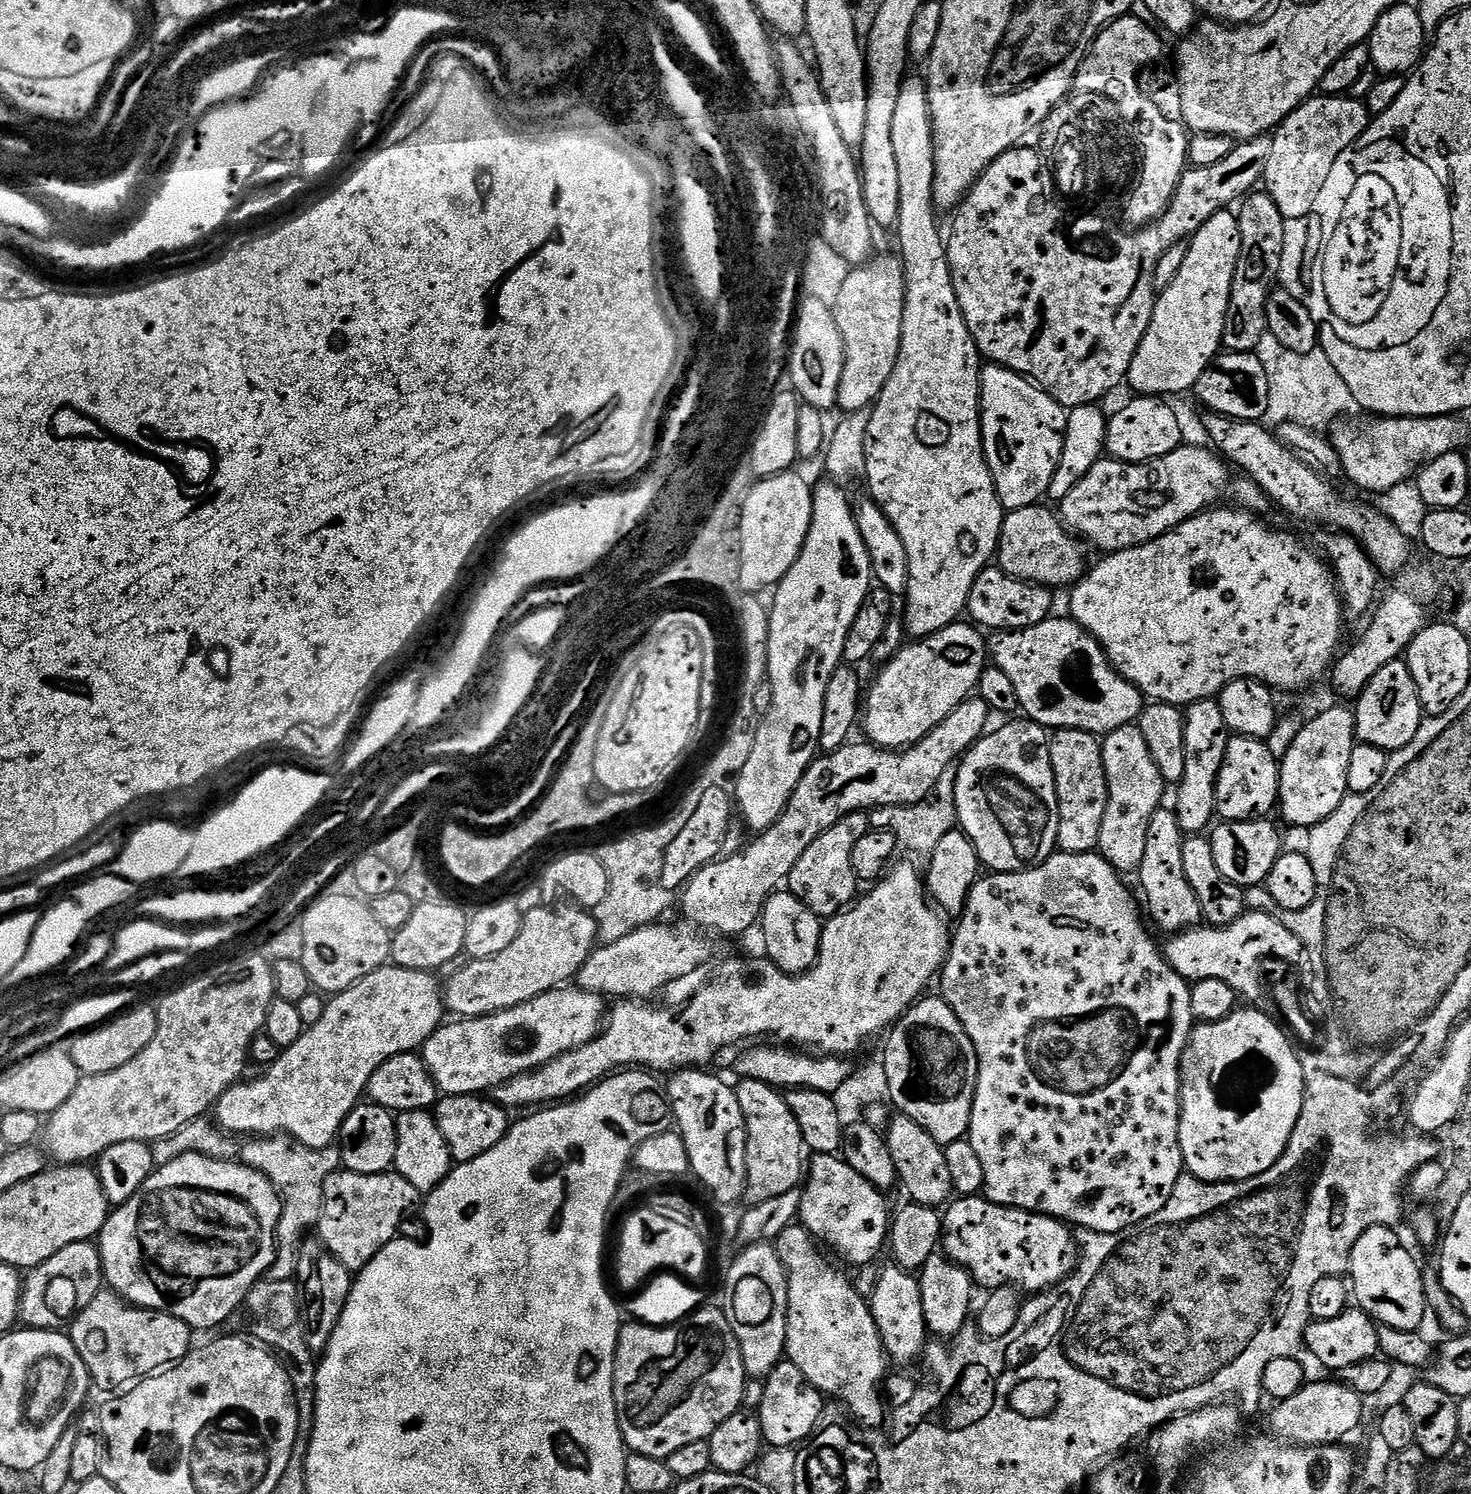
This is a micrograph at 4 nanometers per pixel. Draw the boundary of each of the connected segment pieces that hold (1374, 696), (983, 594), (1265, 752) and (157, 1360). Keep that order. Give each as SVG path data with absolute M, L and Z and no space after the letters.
M1401 658L1382 666L1374 678L1362 690L1362 694L1357 696L1354 701L1354 711L1356 713L1356 738L1359 743L1378 746L1386 753L1397 752L1402 746L1406 746L1418 734L1420 721L1425 719L1424 707L1418 698L1418 686L1414 686L1414 678L1408 669L1407 659Z
M999 566L983 568L970 590L966 609L973 625L987 630L1015 630L1038 626L1038 622L1049 619L1052 612L1051 591L1040 586L1033 586L1023 580L1013 580Z
M1233 735L1226 746L1226 758L1216 783L1216 816L1224 822L1263 820L1273 815L1279 799L1280 760L1265 741Z
M101 1290L86 1306L76 1315L76 1319L70 1325L70 1335L74 1342L74 1350L86 1362L88 1379L96 1384L104 1394L116 1394L127 1389L138 1380L144 1380L147 1376L155 1376L157 1372L172 1367L180 1360L185 1360L194 1347L194 1330L186 1322L174 1318L169 1312L155 1312L152 1308L137 1308L128 1303L121 1296L111 1290Z

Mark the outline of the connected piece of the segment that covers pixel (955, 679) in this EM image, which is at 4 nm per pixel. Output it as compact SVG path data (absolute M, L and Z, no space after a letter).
M957 622L901 648L893 660L879 669L880 677L872 689L867 689L862 704L862 732L864 728L868 735L865 737L877 748L889 750L911 748L926 738L934 726L976 692L976 683L986 667L986 640L980 635L979 627Z

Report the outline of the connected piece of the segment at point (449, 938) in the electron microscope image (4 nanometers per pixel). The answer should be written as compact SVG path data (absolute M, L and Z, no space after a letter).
M447 898L417 904L414 914L410 914L410 922L406 922L402 930L391 933L391 963L406 970L435 973L436 968L450 963L456 955L460 956L463 953L469 917L468 912L464 913L458 905L451 904Z

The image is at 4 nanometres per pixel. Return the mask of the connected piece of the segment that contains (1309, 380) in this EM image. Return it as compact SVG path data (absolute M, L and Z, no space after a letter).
M1264 333L1255 354L1267 380L1267 406L1262 421L1265 427L1280 428L1289 424L1302 426L1316 420L1342 418L1358 410L1350 386L1335 370L1324 348L1317 346L1308 352L1296 352L1282 346L1275 336Z

